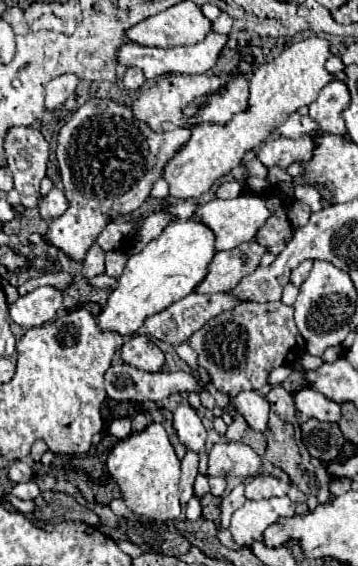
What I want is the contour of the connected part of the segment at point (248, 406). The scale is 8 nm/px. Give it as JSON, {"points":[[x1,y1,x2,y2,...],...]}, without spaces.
{"points":[[240,392,234,398,234,404,238,412,246,418,252,430,264,432,268,428,268,412,270,412,270,402,258,394,258,392]]}

